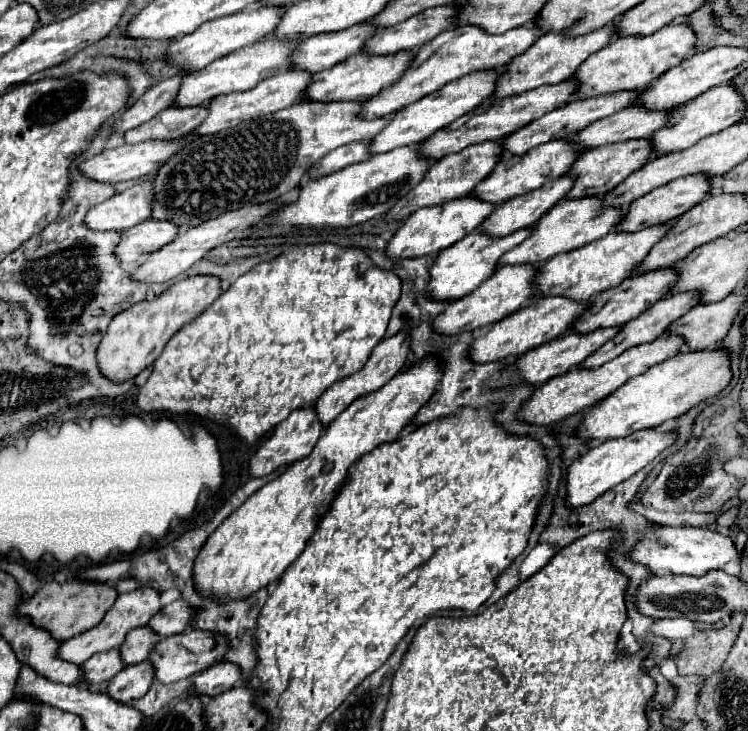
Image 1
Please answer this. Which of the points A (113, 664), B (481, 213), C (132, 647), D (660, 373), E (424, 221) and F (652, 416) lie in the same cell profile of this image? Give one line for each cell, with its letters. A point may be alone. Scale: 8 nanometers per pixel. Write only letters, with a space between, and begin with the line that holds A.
A
B E
C
D F

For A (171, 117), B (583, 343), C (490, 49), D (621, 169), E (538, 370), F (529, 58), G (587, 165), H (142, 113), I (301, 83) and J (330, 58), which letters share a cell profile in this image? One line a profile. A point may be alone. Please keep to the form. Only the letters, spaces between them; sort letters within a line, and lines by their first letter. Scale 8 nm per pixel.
A
B E
C
D G
F
H
I
J

